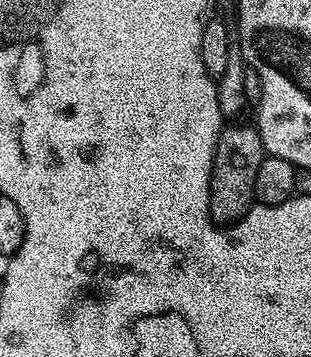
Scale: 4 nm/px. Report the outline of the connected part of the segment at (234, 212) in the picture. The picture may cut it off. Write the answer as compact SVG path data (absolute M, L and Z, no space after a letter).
M223 125L214 153L214 167L210 173L210 214L213 215L215 222L219 224L236 222L255 205L256 172L265 157L267 152L262 146L257 125Z

